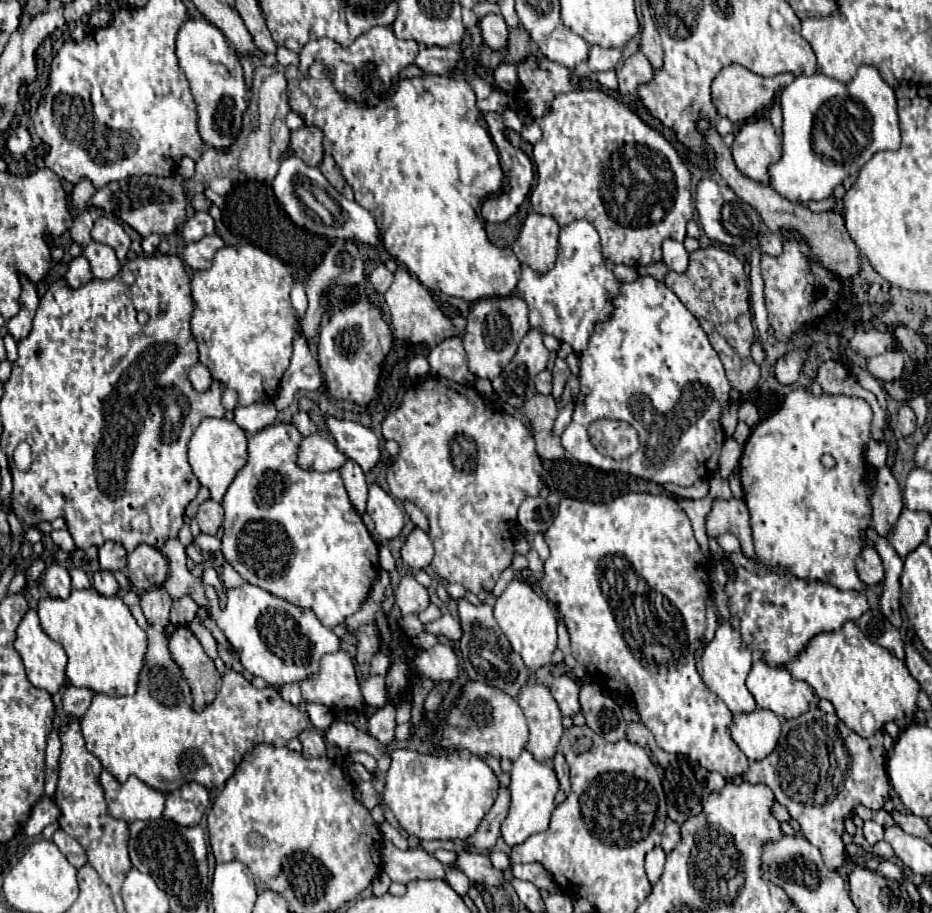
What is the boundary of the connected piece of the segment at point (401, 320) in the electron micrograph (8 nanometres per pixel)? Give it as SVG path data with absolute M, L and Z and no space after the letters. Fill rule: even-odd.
M400 268L394 276L392 286L386 292L386 304L390 308L392 314L392 326L396 330L396 334L412 344L440 344L446 338L462 338L466 332L466 318L456 316L456 318L448 318L438 304L434 302L432 294L428 292L428 288L424 288L416 276L412 276L408 270Z

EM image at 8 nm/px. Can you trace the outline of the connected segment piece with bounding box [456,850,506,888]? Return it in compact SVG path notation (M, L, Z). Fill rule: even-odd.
M460 852L456 866L472 880L472 882L480 882L480 884L488 884L488 886L504 886L504 872L496 870L490 862L488 856L478 854L478 852Z

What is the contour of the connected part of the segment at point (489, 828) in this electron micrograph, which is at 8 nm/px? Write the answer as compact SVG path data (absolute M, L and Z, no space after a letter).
M500 788L494 806L490 808L490 812L482 820L482 824L476 828L476 832L468 838L470 844L476 842L474 844L476 850L486 852L486 850L494 848L494 844L496 844L496 840L500 836L500 824L506 818L508 808L510 808L510 792L508 792L508 788Z

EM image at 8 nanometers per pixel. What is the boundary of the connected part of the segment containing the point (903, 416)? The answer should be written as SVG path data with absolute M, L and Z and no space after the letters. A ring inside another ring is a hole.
M902 404L898 410L898 430L902 436L910 436L916 430L916 414L908 404Z

